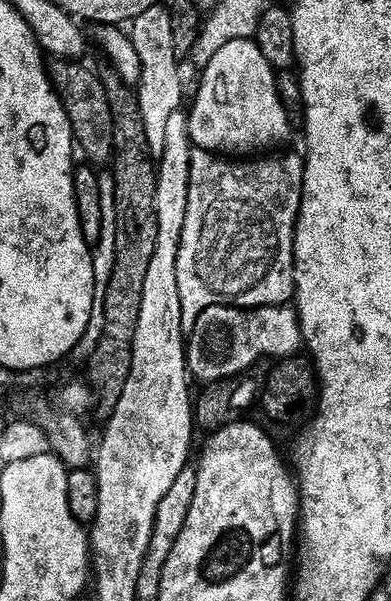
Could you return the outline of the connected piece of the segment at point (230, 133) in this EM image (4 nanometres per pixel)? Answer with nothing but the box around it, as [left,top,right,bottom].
[183,42,286,149]

